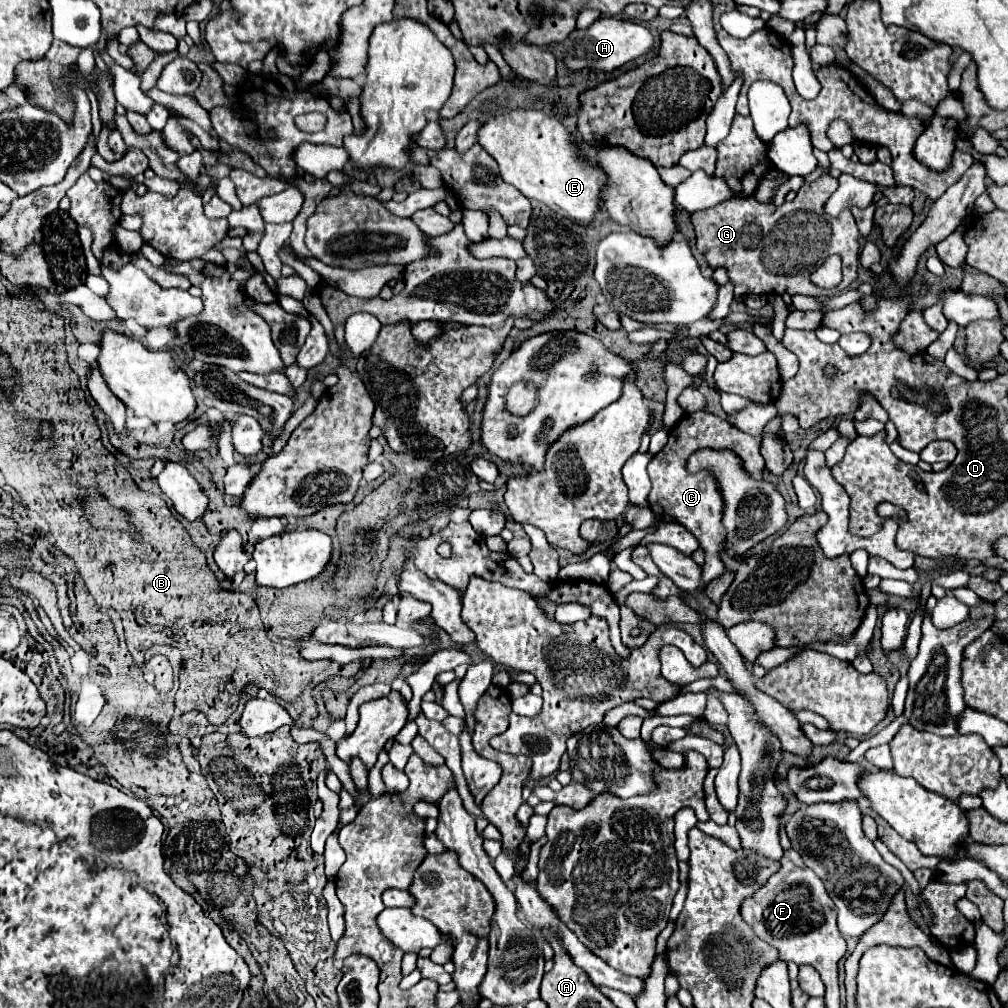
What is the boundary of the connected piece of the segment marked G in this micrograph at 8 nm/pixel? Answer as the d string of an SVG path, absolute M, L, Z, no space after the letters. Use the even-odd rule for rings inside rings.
M822 174L816 182L804 184L792 202L782 206L770 206L758 202L754 196L730 198L728 202L716 204L714 208L700 210L692 214L692 224L696 228L698 250L706 256L712 270L724 266L730 280L734 282L736 296L748 294L808 294L814 298L832 296L850 288L856 280L858 268L858 228L850 210L840 212L840 216L826 216L824 204L836 192L838 180L830 174ZM830 254L840 254L844 260L844 282L834 290L822 290L812 284L810 274L826 260Z

